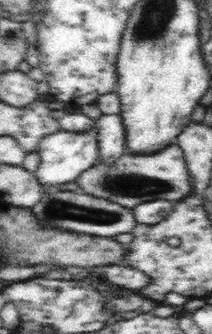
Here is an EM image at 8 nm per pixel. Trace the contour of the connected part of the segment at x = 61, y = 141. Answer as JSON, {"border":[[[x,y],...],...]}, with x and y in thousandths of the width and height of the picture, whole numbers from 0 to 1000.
{"border":[[[443,359],[439,374],[401,392],[307,392],[222,401],[184,425],[179,455],[193,461],[193,488],[170,506],[170,533],[184,551],[241,551],[250,569],[292,545],[358,545],[377,518],[420,506],[467,473],[462,371]]]}

